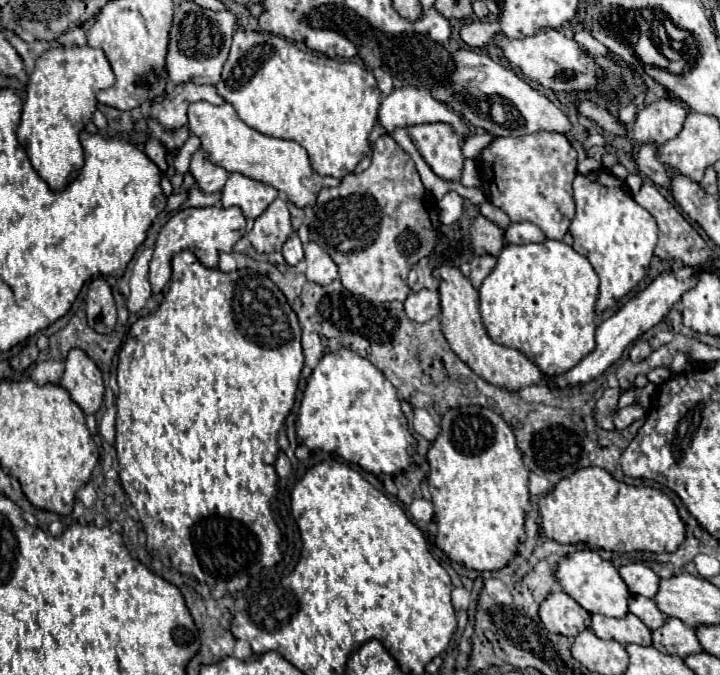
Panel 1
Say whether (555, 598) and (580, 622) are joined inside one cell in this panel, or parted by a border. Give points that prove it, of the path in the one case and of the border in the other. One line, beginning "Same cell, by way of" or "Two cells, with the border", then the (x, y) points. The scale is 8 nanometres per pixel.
Same cell, by way of (576, 613)

